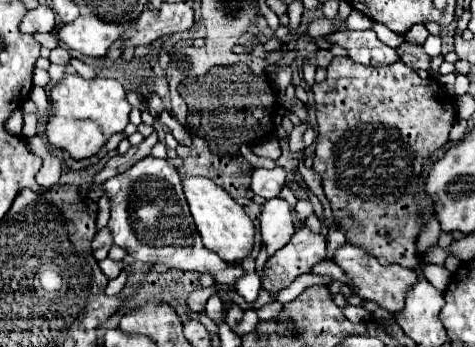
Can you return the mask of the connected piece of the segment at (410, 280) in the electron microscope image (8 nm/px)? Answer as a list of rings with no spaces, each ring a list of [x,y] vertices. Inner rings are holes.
[[[345,243],[341,245],[335,255],[333,255],[333,263],[337,263],[347,279],[349,279],[349,287],[355,295],[363,297],[363,299],[369,299],[369,301],[375,301],[377,305],[381,305],[383,309],[391,311],[391,313],[399,313],[403,309],[403,303],[405,303],[405,293],[407,293],[407,287],[413,285],[417,281],[417,275],[413,269],[405,269],[405,267],[399,267],[397,263],[395,265],[381,265],[373,255],[369,255],[365,249],[361,247],[355,247],[351,243]]]

